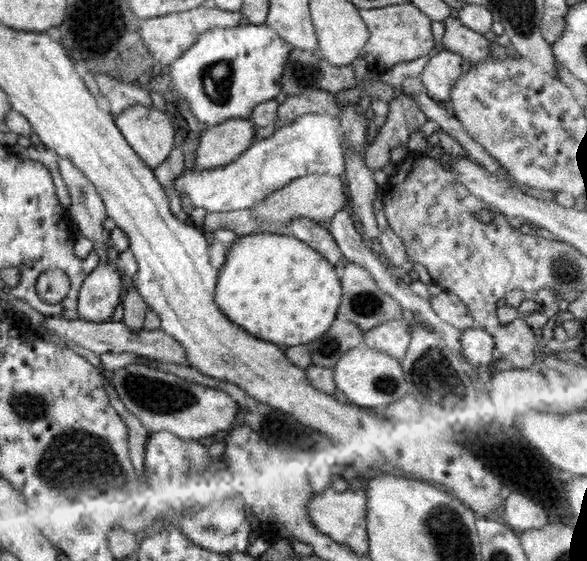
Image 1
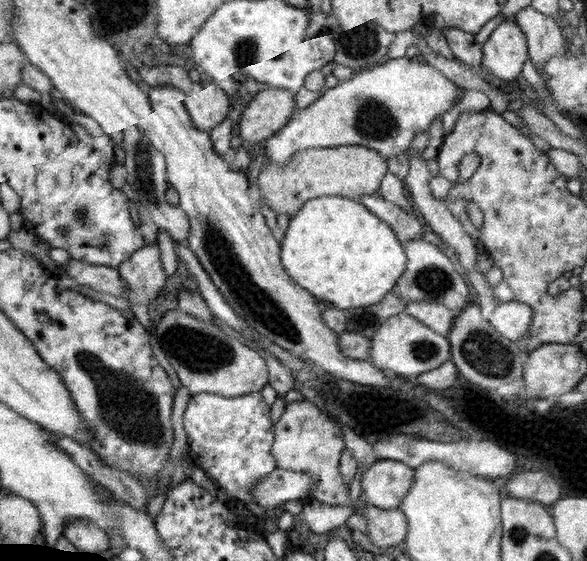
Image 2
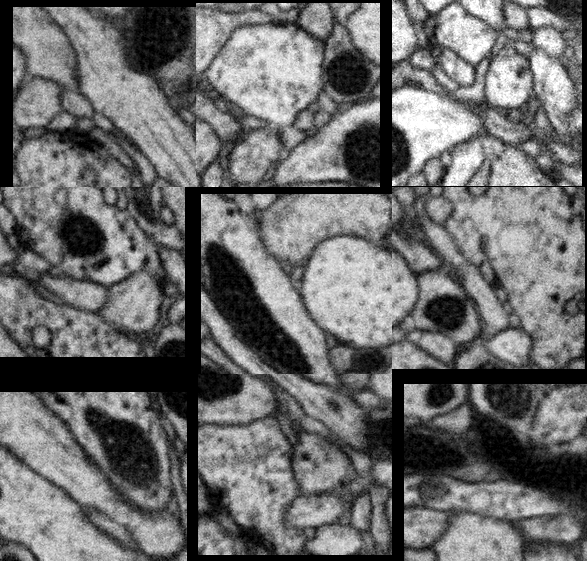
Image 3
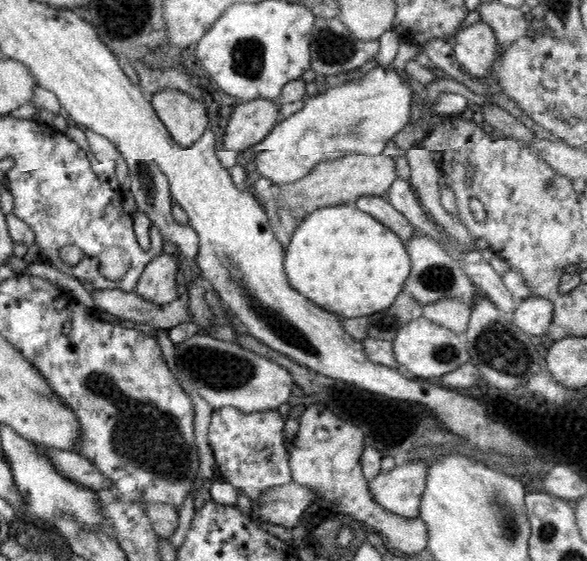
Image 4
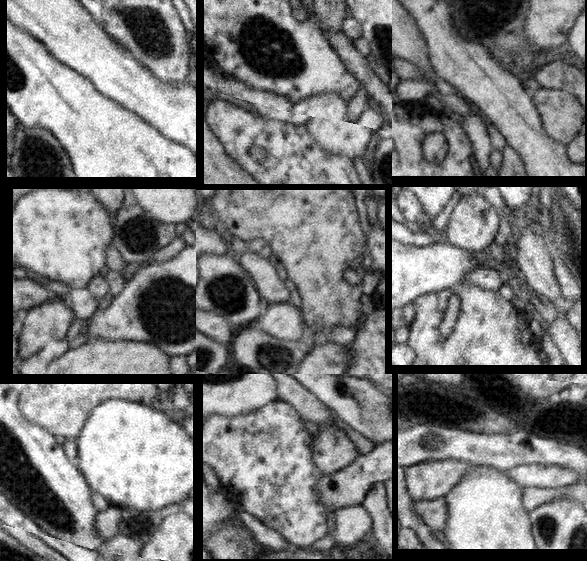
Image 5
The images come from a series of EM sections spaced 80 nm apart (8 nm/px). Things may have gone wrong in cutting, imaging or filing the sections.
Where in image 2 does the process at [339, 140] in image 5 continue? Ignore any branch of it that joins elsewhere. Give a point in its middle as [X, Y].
[144, 275]

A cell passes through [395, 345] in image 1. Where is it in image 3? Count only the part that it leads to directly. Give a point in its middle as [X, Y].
[443, 347]

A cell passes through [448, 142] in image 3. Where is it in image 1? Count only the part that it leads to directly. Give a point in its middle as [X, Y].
[314, 144]

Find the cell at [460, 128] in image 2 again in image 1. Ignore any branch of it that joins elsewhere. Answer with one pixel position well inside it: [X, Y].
[481, 261]

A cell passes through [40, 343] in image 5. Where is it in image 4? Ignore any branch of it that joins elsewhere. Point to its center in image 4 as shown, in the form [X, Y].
[251, 121]

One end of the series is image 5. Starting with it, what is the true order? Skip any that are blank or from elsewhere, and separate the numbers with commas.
5, 3, 2, 4, 1

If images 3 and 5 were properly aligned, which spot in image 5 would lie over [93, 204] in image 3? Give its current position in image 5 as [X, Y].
[280, 17]

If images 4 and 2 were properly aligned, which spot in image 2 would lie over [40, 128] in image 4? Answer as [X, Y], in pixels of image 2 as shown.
[36, 112]

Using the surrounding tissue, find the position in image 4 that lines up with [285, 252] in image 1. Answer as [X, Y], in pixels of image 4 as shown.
[347, 224]

